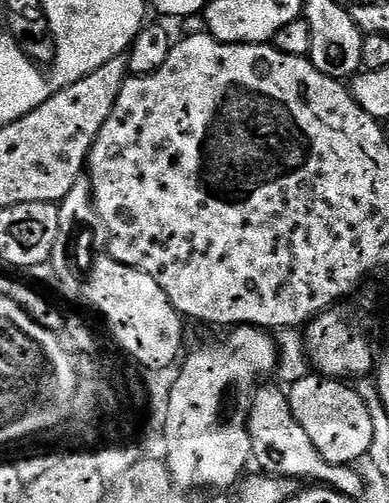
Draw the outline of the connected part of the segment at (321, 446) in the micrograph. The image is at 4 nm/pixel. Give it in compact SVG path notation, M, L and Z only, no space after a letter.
M311 372L306 375L304 380L300 380L294 386L289 387L288 397L290 407L304 432L308 432L308 440L316 444L316 452L328 460L328 464L333 466L349 466L358 464L358 461L365 459L372 448L372 416L368 416L368 408L364 400L358 395L357 389L353 385L347 384L342 380L332 378L323 378L317 372Z

